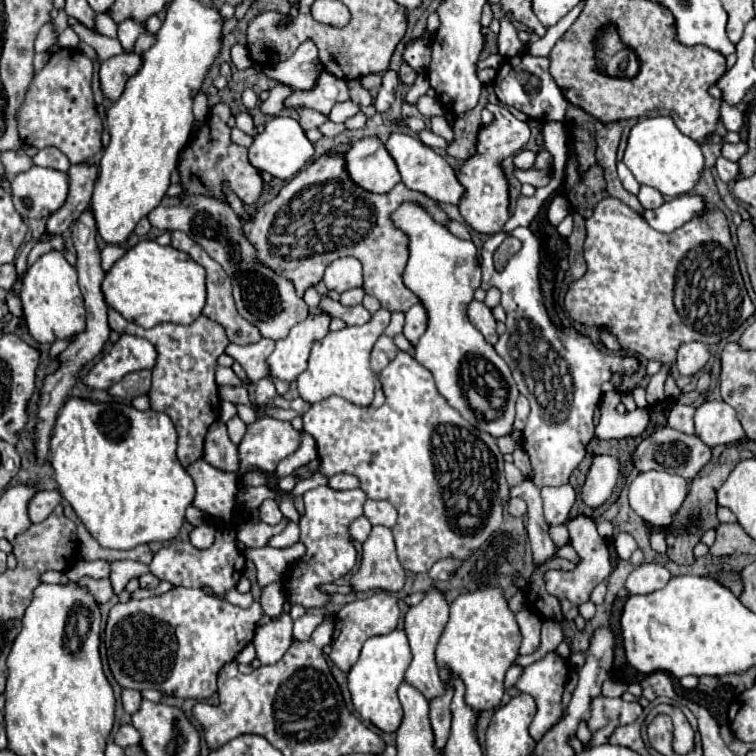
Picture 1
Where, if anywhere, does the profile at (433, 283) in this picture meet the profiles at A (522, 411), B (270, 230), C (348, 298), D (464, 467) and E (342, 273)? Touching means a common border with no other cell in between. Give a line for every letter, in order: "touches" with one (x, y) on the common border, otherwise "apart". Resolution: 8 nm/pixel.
A: touches (514, 411)
B: touches (408, 240)
C: apart
D: touches (449, 403)
E: apart

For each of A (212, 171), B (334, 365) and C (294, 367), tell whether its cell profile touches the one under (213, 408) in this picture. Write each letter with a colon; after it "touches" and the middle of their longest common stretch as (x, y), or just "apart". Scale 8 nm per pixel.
A: apart
B: apart
C: apart

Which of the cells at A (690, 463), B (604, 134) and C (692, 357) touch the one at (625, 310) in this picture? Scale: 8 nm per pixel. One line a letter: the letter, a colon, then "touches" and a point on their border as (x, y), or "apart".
A: apart
B: touches (625, 204)
C: touches (688, 342)

